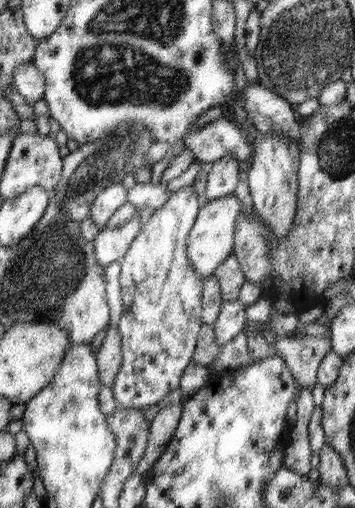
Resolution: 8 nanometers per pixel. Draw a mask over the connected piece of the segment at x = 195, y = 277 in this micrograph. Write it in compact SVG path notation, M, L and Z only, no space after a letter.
M193 184L173 192L164 206L152 213L152 218L141 228L121 260L119 282L123 309L118 329L122 337L123 362L122 370L111 386L120 408L146 409L158 404L167 394L179 388L182 375L192 362L198 336L202 333L204 278L188 260L187 246L202 205Z

